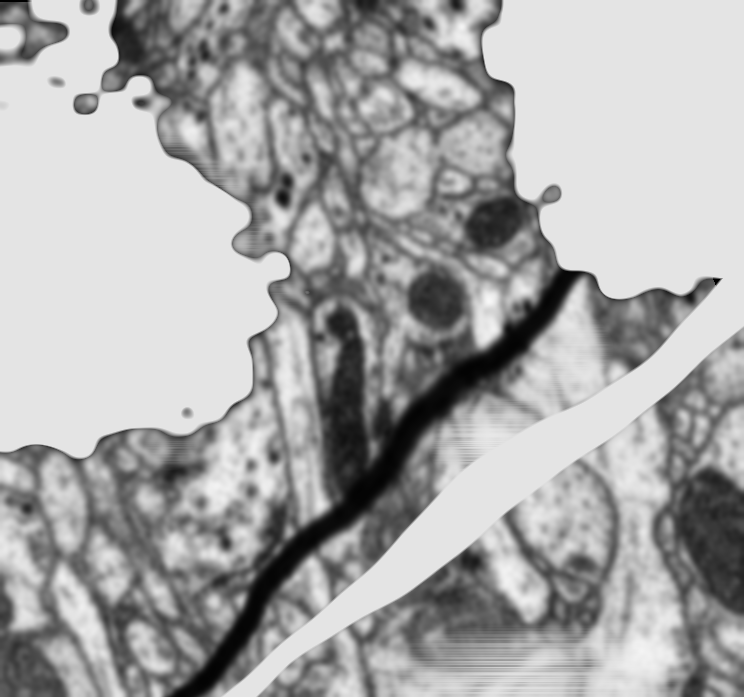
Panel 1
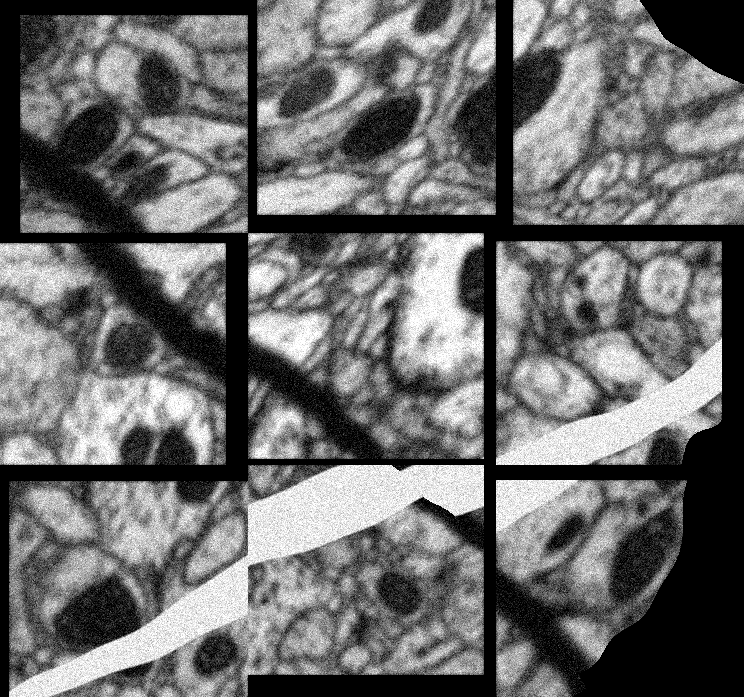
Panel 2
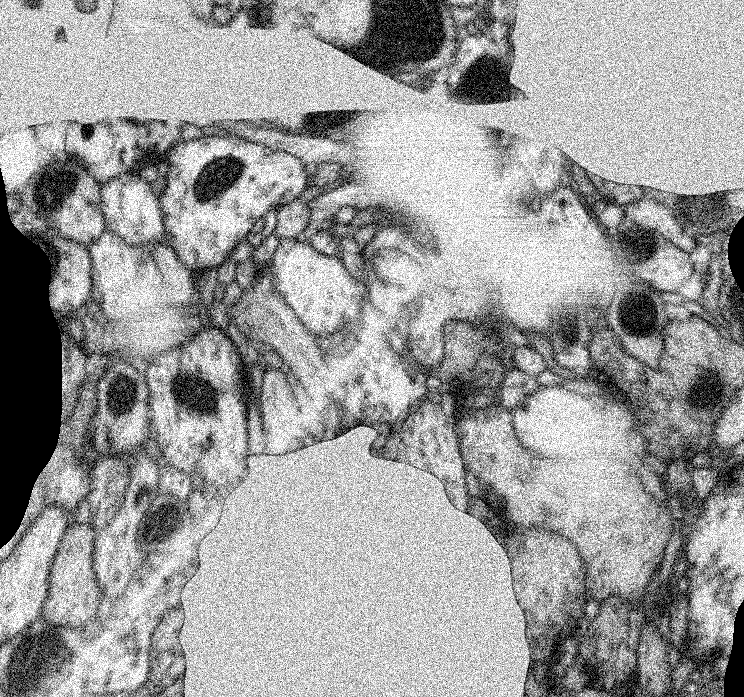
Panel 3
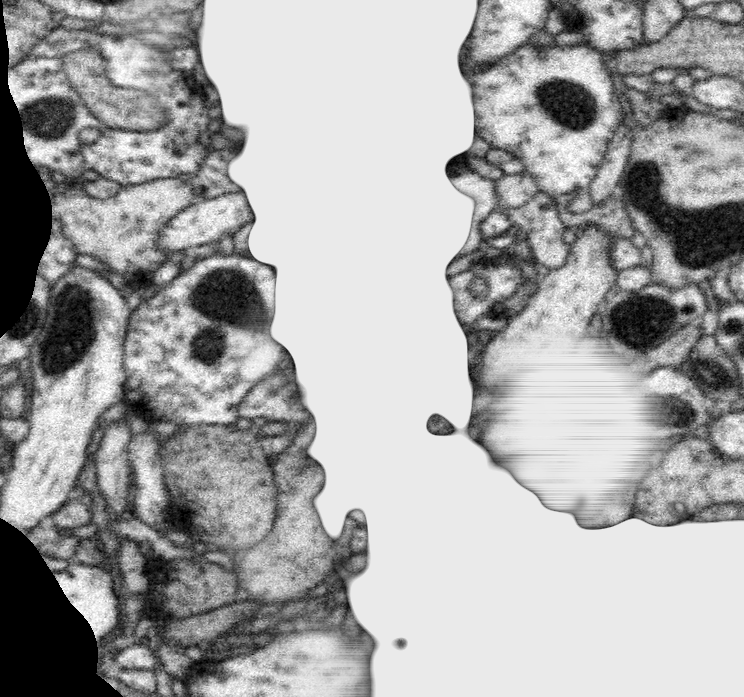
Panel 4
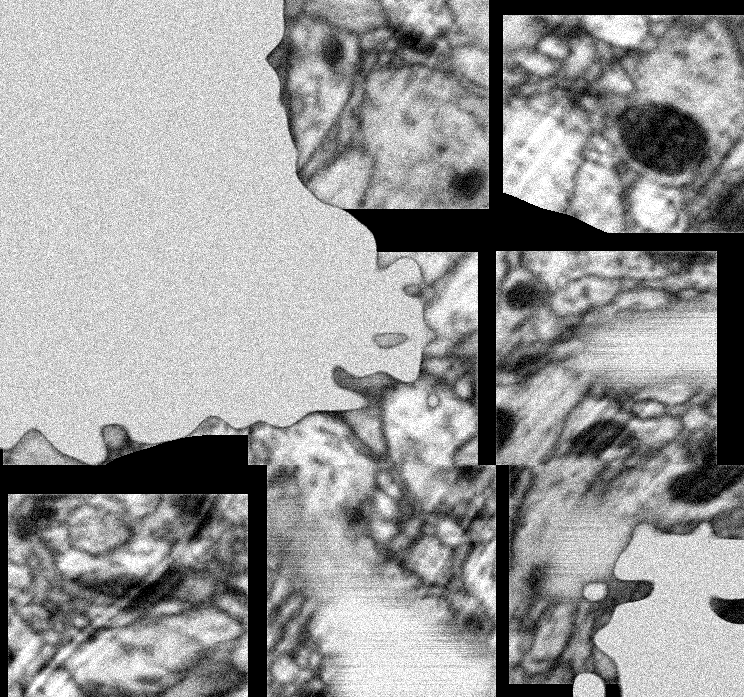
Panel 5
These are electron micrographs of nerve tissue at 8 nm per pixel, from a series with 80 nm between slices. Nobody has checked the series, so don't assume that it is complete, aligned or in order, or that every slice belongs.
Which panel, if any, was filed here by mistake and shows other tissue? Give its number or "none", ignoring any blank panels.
1

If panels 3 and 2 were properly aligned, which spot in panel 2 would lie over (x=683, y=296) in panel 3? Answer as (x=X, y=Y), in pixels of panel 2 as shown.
(x=86, y=76)

